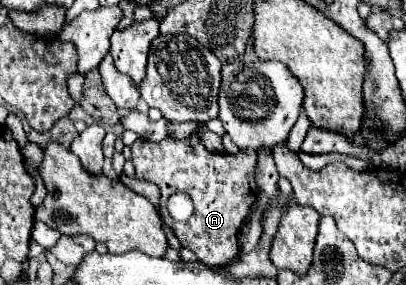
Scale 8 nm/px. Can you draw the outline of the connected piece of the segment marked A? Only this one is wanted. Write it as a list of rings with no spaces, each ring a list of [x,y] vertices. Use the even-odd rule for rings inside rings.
[[[192,135],[188,139],[172,139],[166,137],[160,143],[150,143],[144,139],[138,139],[132,143],[132,163],[136,169],[136,179],[144,179],[150,183],[156,183],[160,189],[160,207],[166,207],[166,201],[172,193],[186,193],[192,197],[194,201],[194,213],[186,223],[178,223],[178,221],[166,221],[170,225],[170,229],[174,231],[174,235],[178,237],[178,241],[182,243],[182,247],[188,247],[190,251],[196,253],[196,257],[212,267],[224,267],[228,265],[236,255],[238,255],[238,229],[242,227],[242,223],[246,221],[246,217],[250,215],[250,209],[256,201],[258,195],[258,187],[256,187],[256,179],[254,179],[254,171],[256,171],[256,151],[254,149],[240,149],[238,153],[210,153],[202,143],[198,135]]]

